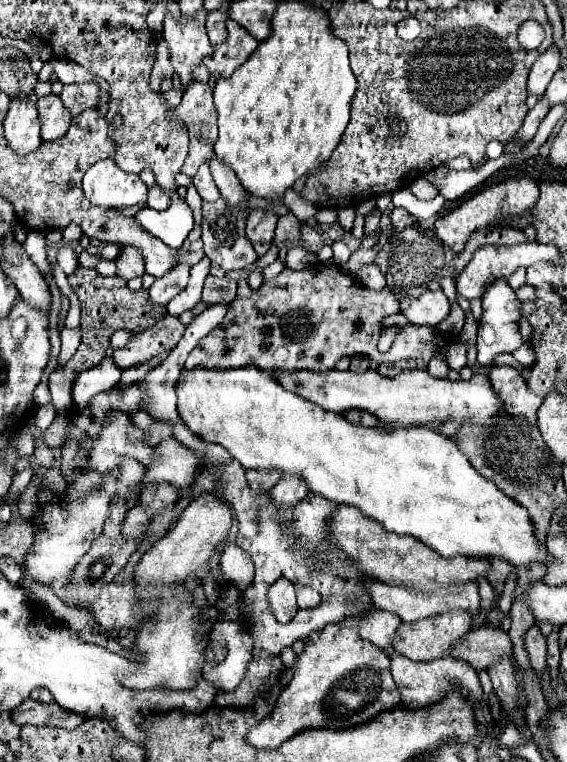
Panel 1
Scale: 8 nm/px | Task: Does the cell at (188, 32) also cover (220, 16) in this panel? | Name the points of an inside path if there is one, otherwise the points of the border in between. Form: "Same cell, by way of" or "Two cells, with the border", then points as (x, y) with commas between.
Two cells, with the border (208, 14), (206, 18), (206, 28), (209, 36), (209, 41), (211, 42), (211, 45), (213, 46), (214, 50)

